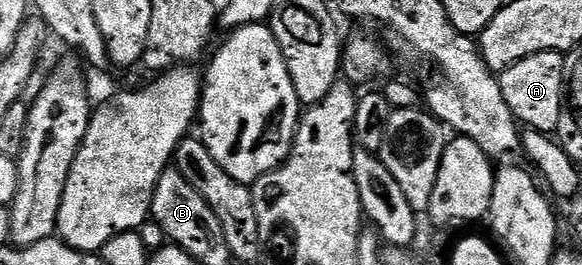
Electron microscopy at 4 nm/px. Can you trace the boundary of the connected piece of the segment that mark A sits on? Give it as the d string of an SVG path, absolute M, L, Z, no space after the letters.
M548 50L535 56L527 56L500 71L499 77L503 100L507 100L507 108L511 108L518 123L530 130L552 135L559 124L561 101L565 98L565 54Z

